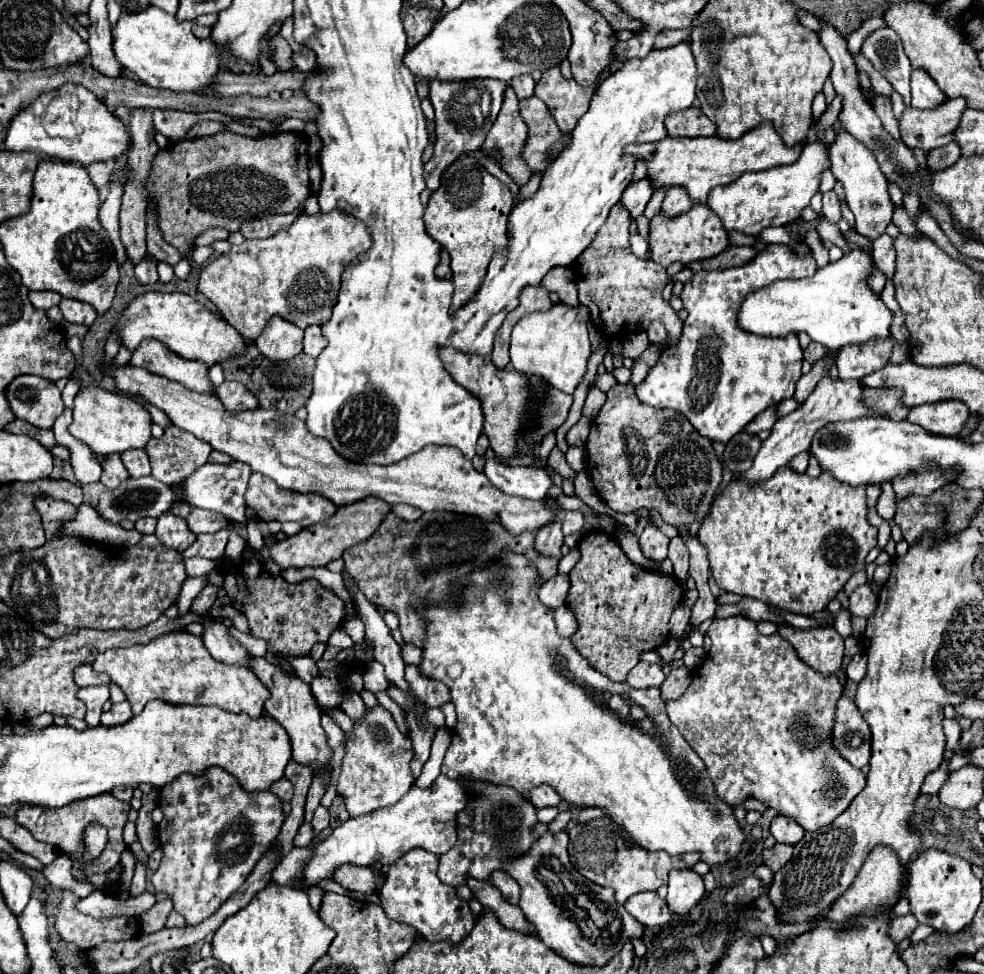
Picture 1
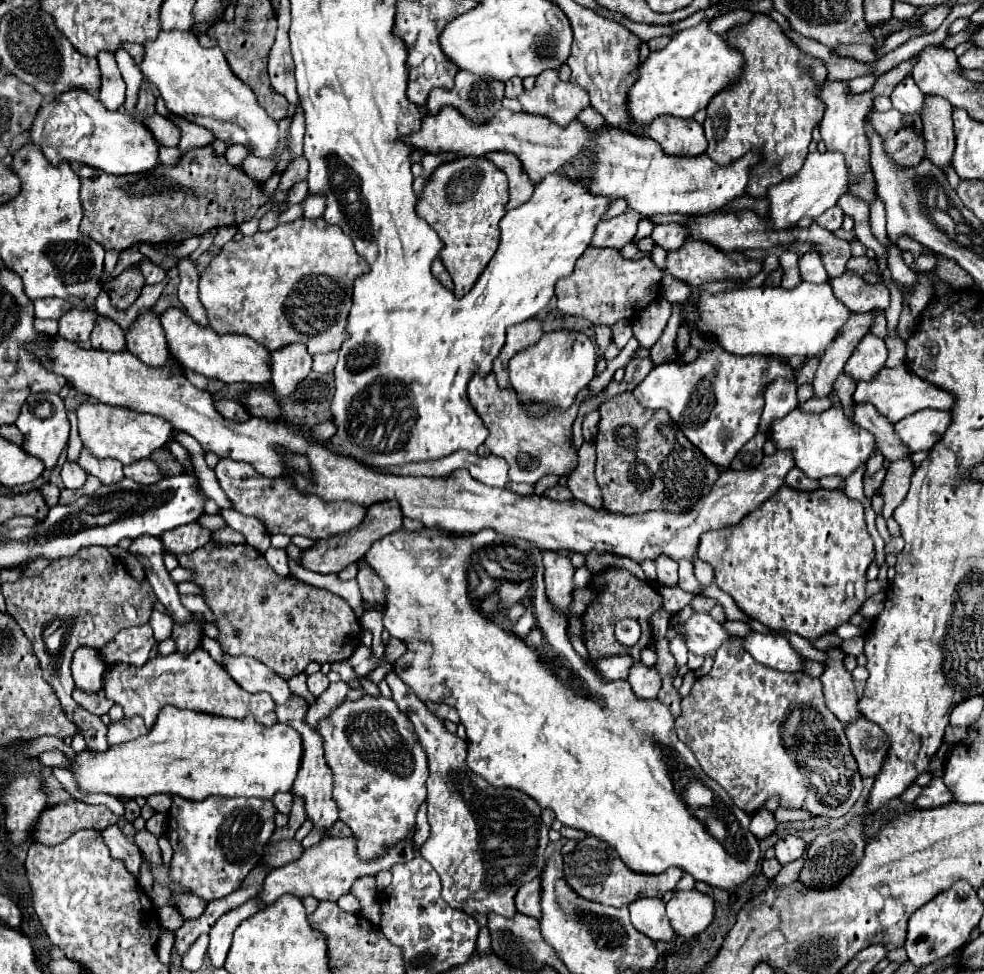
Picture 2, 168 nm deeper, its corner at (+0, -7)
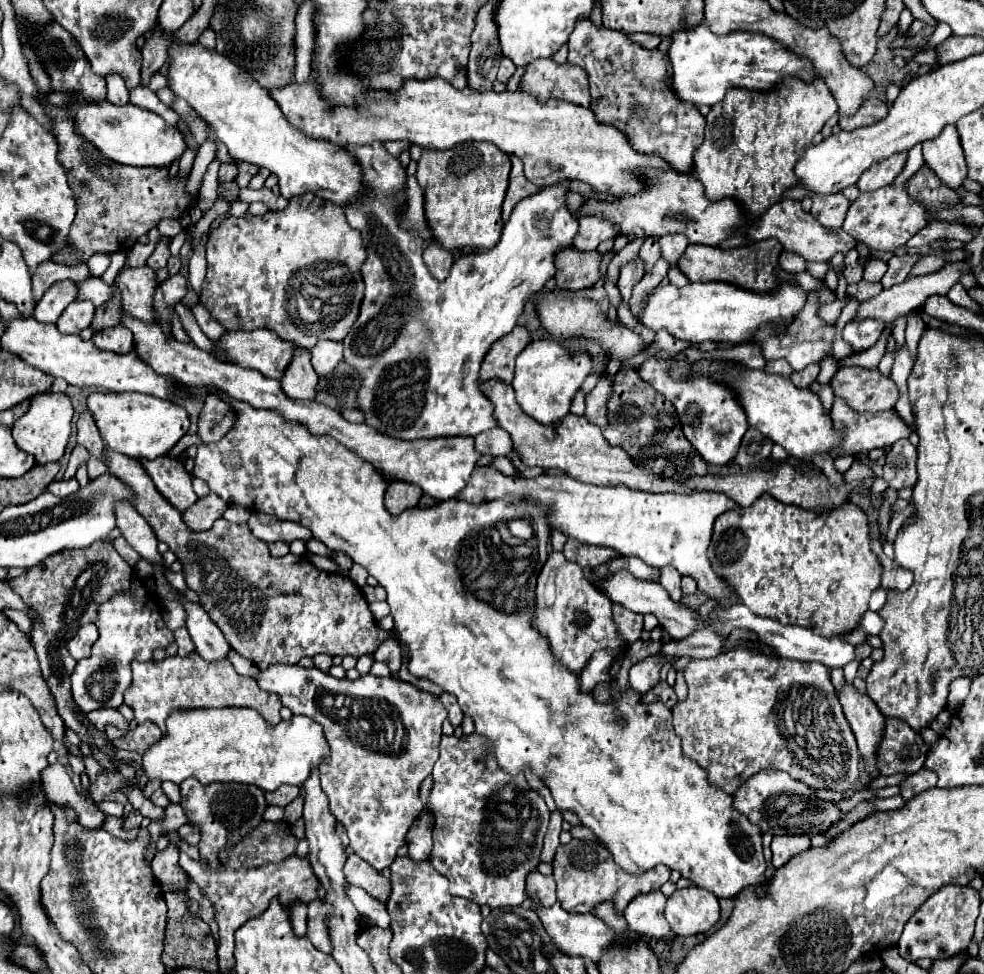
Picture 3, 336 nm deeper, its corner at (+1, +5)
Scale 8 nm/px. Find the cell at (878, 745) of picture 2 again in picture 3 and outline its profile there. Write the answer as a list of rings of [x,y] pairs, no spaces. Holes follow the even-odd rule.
[[[886,717],[882,741],[876,749],[876,767],[882,775],[916,773],[924,767],[928,747],[904,721]]]

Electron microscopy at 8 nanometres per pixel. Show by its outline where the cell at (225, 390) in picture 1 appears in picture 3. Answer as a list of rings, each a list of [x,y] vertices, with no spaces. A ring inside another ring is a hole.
[[[210,393],[204,401],[204,409],[198,421],[198,435],[204,443],[216,443],[222,435],[226,435],[236,423],[236,411],[230,403],[226,403],[220,395]]]

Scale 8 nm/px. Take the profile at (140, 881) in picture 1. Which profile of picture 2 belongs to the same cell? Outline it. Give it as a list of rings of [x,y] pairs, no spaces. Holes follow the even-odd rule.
[[[117,825],[107,827],[101,831],[101,837],[105,841],[105,845],[109,847],[111,855],[119,861],[123,861],[127,865],[127,869],[131,869],[131,873],[137,877],[139,875],[139,865],[141,865],[141,851],[127,841],[127,837],[121,833],[121,829]]]

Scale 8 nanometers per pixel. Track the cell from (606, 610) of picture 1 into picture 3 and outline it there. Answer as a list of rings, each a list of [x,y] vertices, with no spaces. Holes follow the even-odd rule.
[[[612,603],[612,617],[618,625],[618,633],[620,637],[626,641],[626,643],[634,643],[640,639],[640,633],[642,633],[642,615],[636,615],[632,613],[630,609],[618,605],[618,603]]]

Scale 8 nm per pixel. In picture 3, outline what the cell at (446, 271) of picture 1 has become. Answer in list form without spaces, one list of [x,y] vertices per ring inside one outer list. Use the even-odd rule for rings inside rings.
[[[430,243],[426,247],[426,251],[424,251],[424,261],[426,261],[426,267],[432,273],[432,277],[444,281],[448,277],[448,273],[450,273],[454,257],[448,251],[444,251],[438,243],[434,243],[434,245]]]

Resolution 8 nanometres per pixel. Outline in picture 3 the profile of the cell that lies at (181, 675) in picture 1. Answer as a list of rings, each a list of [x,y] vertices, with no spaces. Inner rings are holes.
[[[196,651],[186,657],[174,655],[164,661],[132,663],[132,685],[124,693],[124,703],[134,709],[136,723],[156,721],[164,731],[164,721],[174,709],[196,709],[196,707],[252,707],[268,723],[280,721],[280,697],[276,693],[262,691],[252,677],[242,677],[234,671],[228,659],[204,661]]]

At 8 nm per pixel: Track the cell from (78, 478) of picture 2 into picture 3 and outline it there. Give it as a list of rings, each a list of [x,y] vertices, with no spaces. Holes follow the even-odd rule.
[[[72,477],[72,479],[68,479],[68,481],[56,481],[56,483],[52,483],[52,487],[48,485],[48,491],[54,493],[54,495],[60,495],[60,497],[66,497],[66,495],[76,493],[78,487],[80,487],[80,485],[78,485],[76,477]]]

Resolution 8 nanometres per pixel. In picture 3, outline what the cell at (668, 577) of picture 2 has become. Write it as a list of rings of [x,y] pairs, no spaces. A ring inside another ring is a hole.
[[[666,565],[666,567],[660,569],[660,585],[670,593],[672,599],[680,601],[680,597],[682,597],[682,591],[680,591],[680,573],[672,565]]]

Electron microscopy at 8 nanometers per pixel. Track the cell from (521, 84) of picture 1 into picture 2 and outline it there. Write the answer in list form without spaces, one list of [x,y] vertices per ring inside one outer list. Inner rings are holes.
[[[513,77],[513,79],[505,81],[505,97],[515,99],[521,91],[523,91],[523,85],[521,85],[521,79],[519,77]]]

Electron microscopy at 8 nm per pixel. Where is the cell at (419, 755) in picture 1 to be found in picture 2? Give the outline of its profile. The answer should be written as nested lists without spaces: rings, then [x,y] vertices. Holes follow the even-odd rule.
[[[389,673],[385,677],[393,691],[393,701],[399,705],[403,713],[409,715],[409,719],[415,725],[417,735],[421,737],[421,745],[427,751],[429,757],[429,779],[427,779],[427,819],[431,825],[431,835],[419,849],[419,855],[427,859],[433,869],[439,873],[443,883],[443,899],[455,907],[463,909],[469,915],[489,915],[499,913],[503,917],[513,917],[517,913],[513,897],[517,895],[517,889],[541,875],[545,865],[545,849],[549,843],[549,827],[541,821],[541,807],[537,801],[533,801],[529,795],[509,789],[509,787],[493,787],[485,779],[479,779],[465,763],[467,757],[467,741],[459,739],[457,735],[449,733],[445,725],[425,707],[423,701],[417,699],[417,695],[403,683],[395,673]]]

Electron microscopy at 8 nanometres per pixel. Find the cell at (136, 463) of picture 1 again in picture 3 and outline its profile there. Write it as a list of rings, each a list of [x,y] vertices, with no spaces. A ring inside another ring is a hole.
[[[196,446],[188,447],[179,457],[158,457],[152,461],[144,461],[140,459],[144,471],[148,473],[148,477],[154,481],[156,489],[180,511],[188,509],[188,505],[192,505],[198,497],[192,489],[192,479],[188,475],[188,471],[184,469],[182,456],[195,458],[197,452]]]

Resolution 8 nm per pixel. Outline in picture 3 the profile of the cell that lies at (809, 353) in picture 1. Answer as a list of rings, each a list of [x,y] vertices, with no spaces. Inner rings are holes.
[[[812,363],[812,365],[808,365],[808,367],[802,369],[802,371],[794,371],[794,373],[790,375],[790,381],[792,381],[796,387],[804,387],[804,389],[806,389],[806,387],[816,379],[818,371],[820,371],[820,365],[818,365],[818,363]]]

